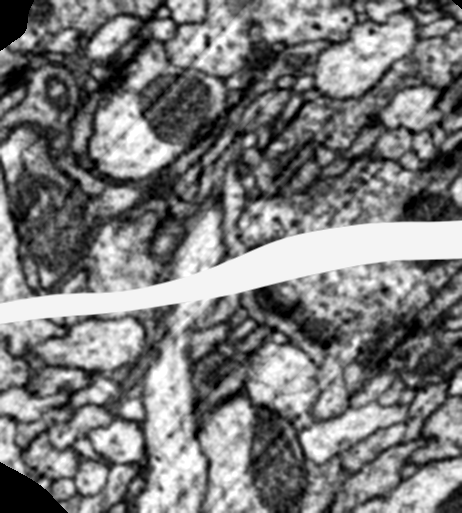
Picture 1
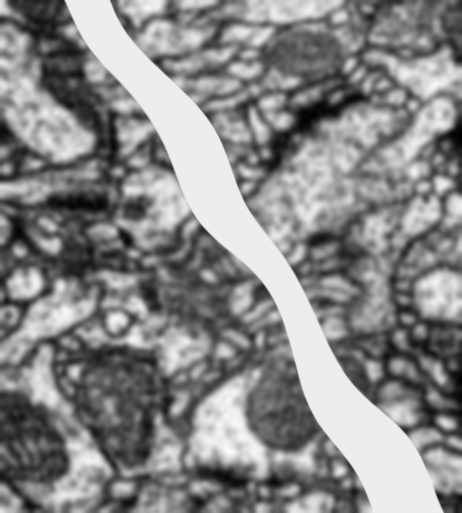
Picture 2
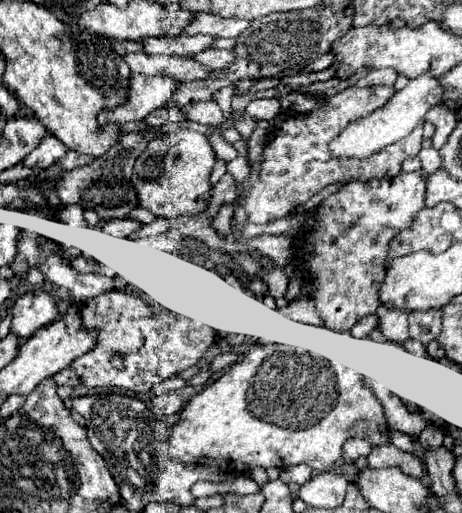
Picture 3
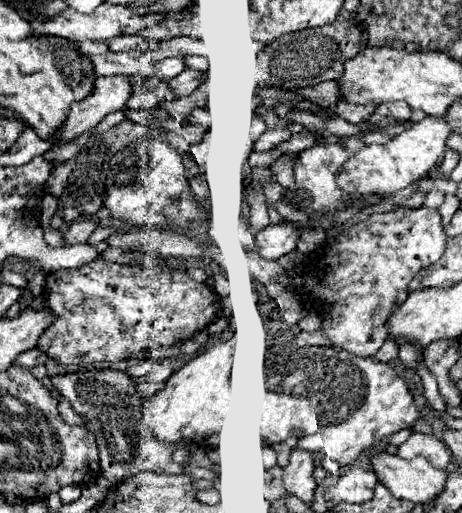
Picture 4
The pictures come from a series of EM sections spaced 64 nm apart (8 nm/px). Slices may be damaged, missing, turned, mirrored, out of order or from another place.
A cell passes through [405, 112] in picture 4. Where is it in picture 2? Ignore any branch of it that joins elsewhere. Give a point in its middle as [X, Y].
[395, 97]

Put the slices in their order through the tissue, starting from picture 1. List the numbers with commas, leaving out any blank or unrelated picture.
1, 2, 3, 4

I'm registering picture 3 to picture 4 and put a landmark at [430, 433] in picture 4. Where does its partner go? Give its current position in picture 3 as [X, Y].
[400, 443]

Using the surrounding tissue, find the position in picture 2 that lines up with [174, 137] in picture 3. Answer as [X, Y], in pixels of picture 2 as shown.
[149, 183]

